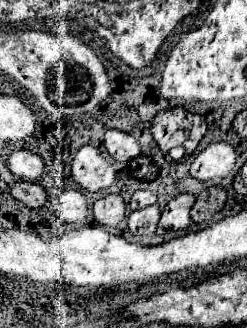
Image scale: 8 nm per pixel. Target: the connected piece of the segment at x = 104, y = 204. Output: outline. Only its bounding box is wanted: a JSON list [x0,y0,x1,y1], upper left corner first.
[93,193,125,225]

